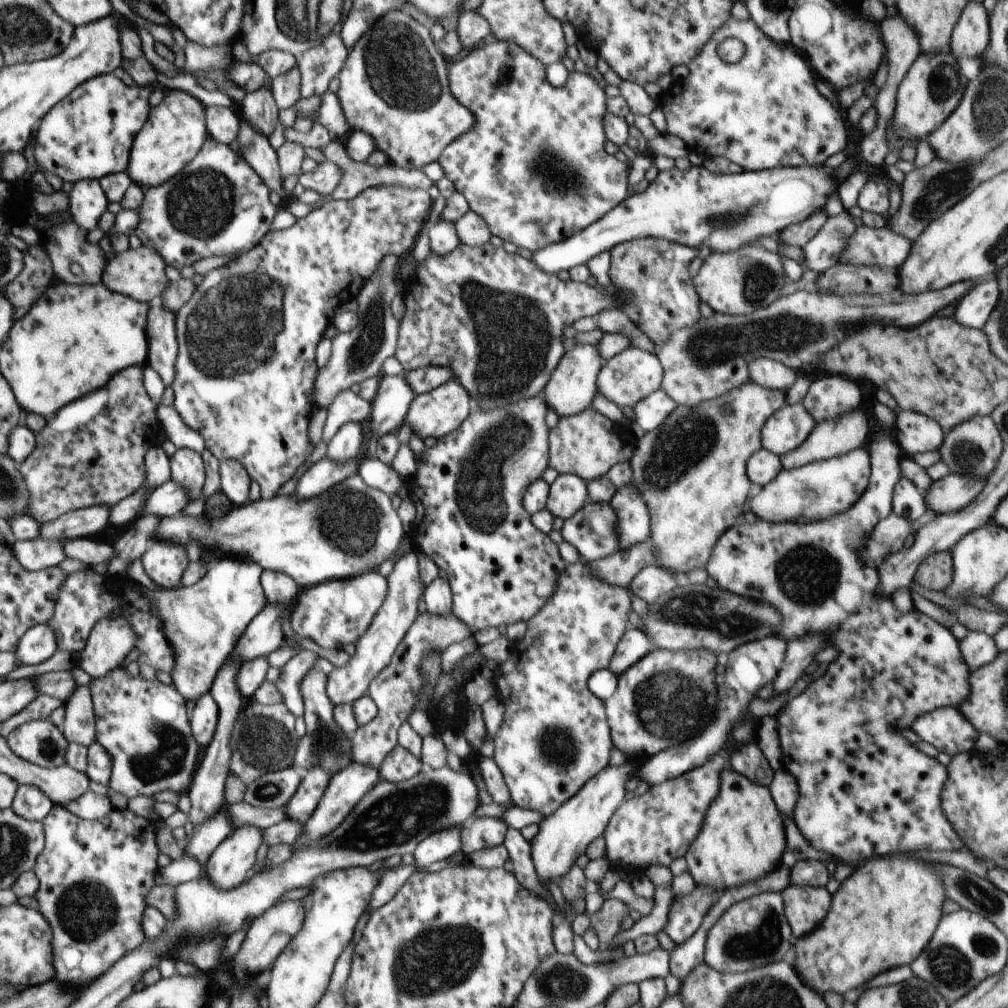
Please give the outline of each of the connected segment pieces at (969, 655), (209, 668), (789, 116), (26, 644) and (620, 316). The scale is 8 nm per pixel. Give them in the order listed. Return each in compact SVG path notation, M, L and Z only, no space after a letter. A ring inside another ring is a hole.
M969 631L966 638L959 640L959 647L971 670L989 665L999 653L991 636L974 631Z
M222 556L212 563L204 577L187 587L152 590L140 584L141 594L149 600L155 615L160 619L167 641L171 644L175 663L171 672L174 686L186 702L196 702L199 696L211 690L216 674L231 656L237 640L243 635L250 621L267 605L261 585L263 568L246 557Z
M731 16L687 67L690 74L664 92L658 98L657 106L665 114L666 132L681 138L690 152L704 158L724 156L742 166L744 171L761 171L776 167L824 165L830 156L847 148L845 116L839 112L836 103L820 94L815 85L818 77L806 58L791 44L772 41L753 20L738 21ZM730 36L742 40L746 47L744 56L735 63L724 62L716 54L718 44Z
M46 622L29 628L18 643L15 653L19 666L42 664L56 652L57 648L55 630Z
M618 307L602 309L598 317L599 329L604 333L624 335L629 338L632 346L640 346L649 353L655 352L655 342L637 324L634 324L622 309Z

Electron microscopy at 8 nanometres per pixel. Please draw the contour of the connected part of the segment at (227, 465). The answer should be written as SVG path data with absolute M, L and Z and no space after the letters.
M237 460L220 461L221 489L233 506L239 507L250 502L251 478Z

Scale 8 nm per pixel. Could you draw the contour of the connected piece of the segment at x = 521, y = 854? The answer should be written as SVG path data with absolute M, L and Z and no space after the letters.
M508 827L503 845L508 849L509 858L514 866L513 873L518 882L531 893L550 899L551 894L539 881L533 858L531 857L531 841L526 840L519 830Z

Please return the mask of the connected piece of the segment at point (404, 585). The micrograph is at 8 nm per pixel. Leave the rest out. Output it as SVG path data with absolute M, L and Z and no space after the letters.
M408 551L387 576L388 592L382 606L373 618L372 624L360 637L351 661L344 667L334 667L327 674L326 692L335 705L357 701L369 691L370 683L391 661L394 651L406 636L416 617L420 614L418 605L423 600L424 589L417 551Z

